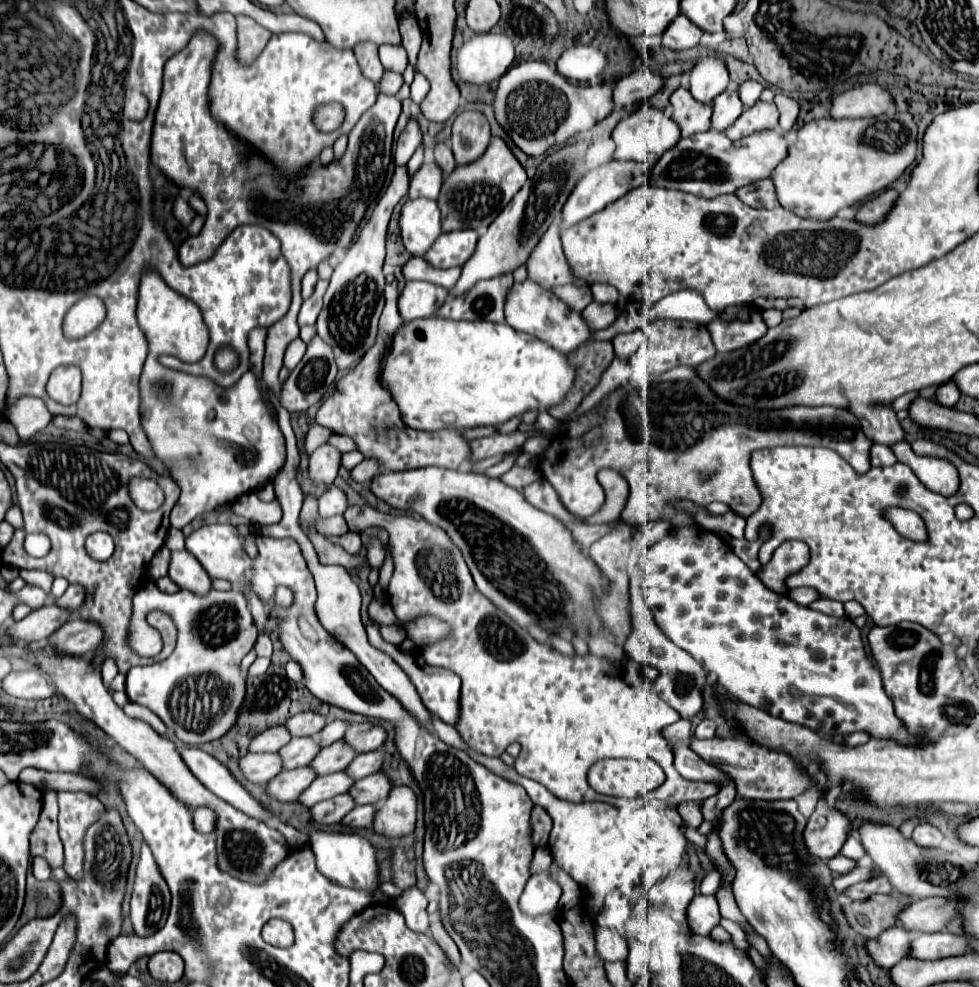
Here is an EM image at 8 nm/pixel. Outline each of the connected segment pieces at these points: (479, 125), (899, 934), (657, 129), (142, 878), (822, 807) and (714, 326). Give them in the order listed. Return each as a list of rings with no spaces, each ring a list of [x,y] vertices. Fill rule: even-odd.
[[[480,111],[458,113],[452,125],[452,151],[458,165],[466,165],[482,157],[490,143],[490,125]]]
[[[894,925],[890,929],[886,929],[882,935],[878,935],[878,939],[866,939],[864,949],[868,951],[868,955],[872,957],[872,961],[878,967],[890,969],[908,955],[910,933],[906,929],[902,931],[902,927]]]
[[[642,103],[634,113],[624,117],[612,131],[612,139],[616,143],[614,159],[632,159],[646,165],[652,165],[660,159],[662,153],[666,153],[670,147],[674,147],[680,139],[680,127],[674,123],[670,115],[666,115],[662,109],[656,109],[648,103]]]
[[[142,845],[140,863],[136,869],[134,893],[130,903],[130,919],[138,937],[154,935],[164,927],[170,911],[170,891],[162,879],[150,847]]]
[[[820,797],[804,831],[806,847],[810,849],[810,853],[818,859],[832,859],[840,853],[848,833],[850,821],[842,813],[830,809],[824,797]]]
[[[752,309],[750,317],[746,321],[740,321],[740,319],[726,321],[718,315],[706,327],[710,331],[716,351],[732,351],[732,349],[750,345],[768,331],[766,323],[762,319],[762,311],[758,311],[758,309]]]

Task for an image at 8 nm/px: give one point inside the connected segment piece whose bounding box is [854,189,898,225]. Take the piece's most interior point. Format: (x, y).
(876, 209)

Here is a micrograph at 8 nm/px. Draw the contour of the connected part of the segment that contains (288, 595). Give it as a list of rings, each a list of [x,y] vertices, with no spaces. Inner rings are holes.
[[[278,587],[276,597],[274,597],[274,605],[276,607],[290,607],[290,603],[294,603],[294,593],[288,587]]]

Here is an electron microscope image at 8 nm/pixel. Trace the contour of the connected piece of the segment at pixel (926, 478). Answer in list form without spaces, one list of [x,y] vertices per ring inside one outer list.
[[[908,441],[894,443],[894,455],[898,461],[910,465],[910,469],[916,473],[916,477],[934,493],[938,495],[954,495],[960,487],[958,471],[950,461],[938,459],[938,457],[918,457]]]

